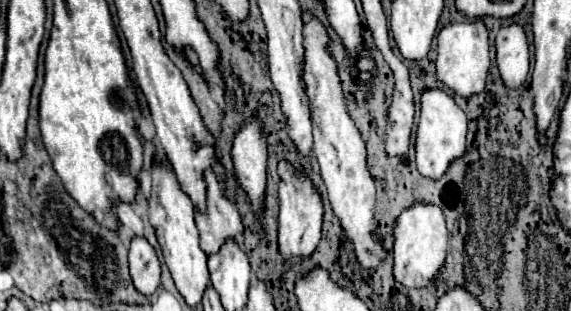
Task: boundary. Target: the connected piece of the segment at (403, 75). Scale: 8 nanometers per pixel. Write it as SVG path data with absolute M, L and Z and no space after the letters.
M390 50L390 54L382 54L384 60L388 62L388 66L394 72L396 78L396 86L394 86L394 96L392 96L392 106L388 110L388 128L386 128L386 152L390 156L406 156L408 148L410 148L410 136L412 136L412 126L414 126L414 94L412 94L412 86L410 86L410 74L408 68L404 66L404 62Z

